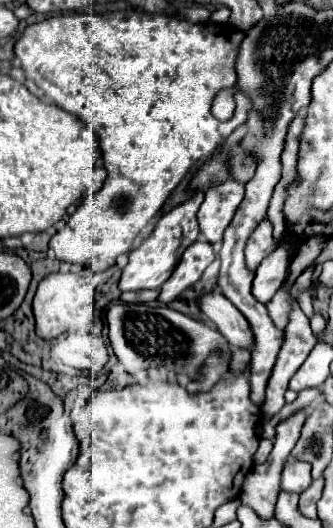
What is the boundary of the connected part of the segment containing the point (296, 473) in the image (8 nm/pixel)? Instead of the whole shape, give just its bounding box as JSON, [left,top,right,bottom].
[282,456,312,494]

